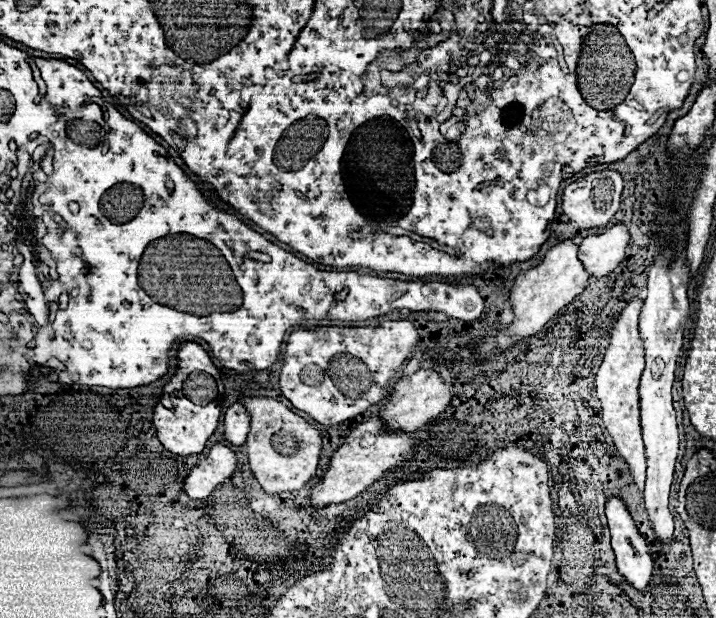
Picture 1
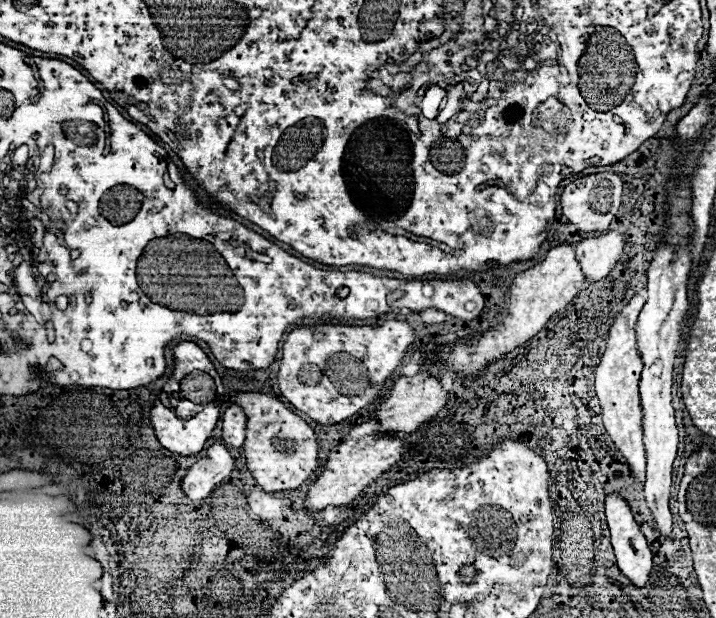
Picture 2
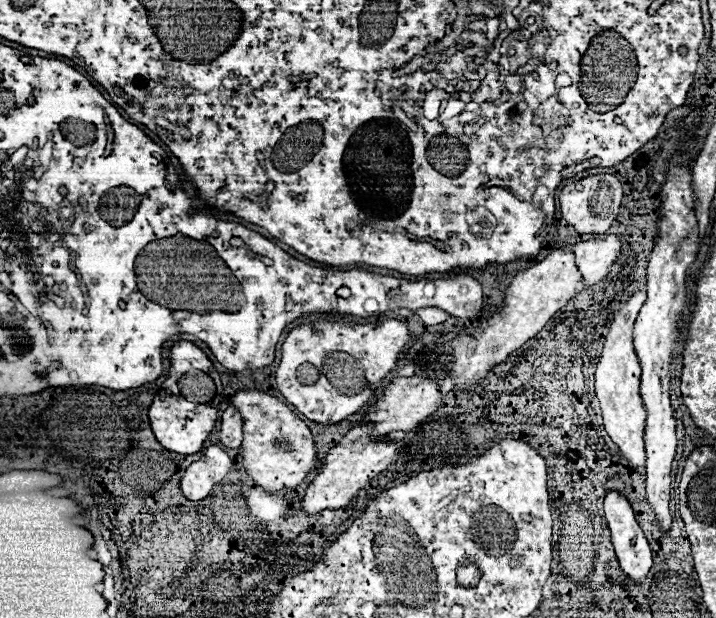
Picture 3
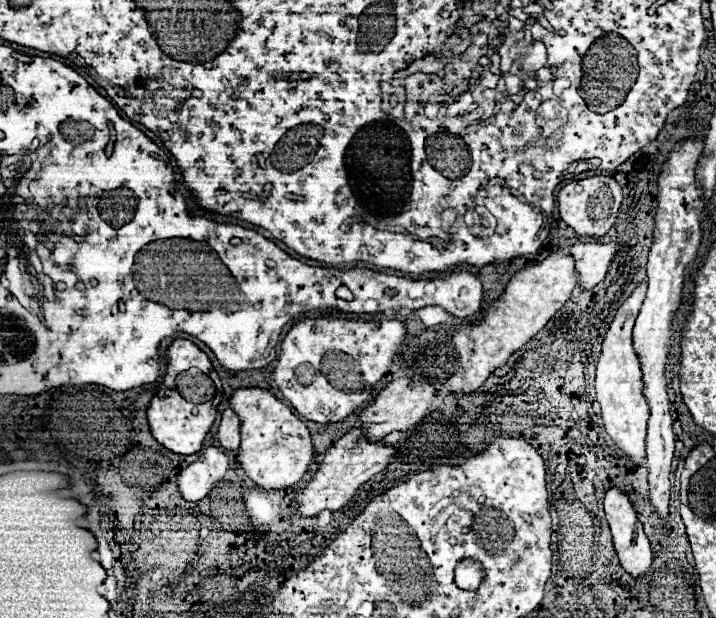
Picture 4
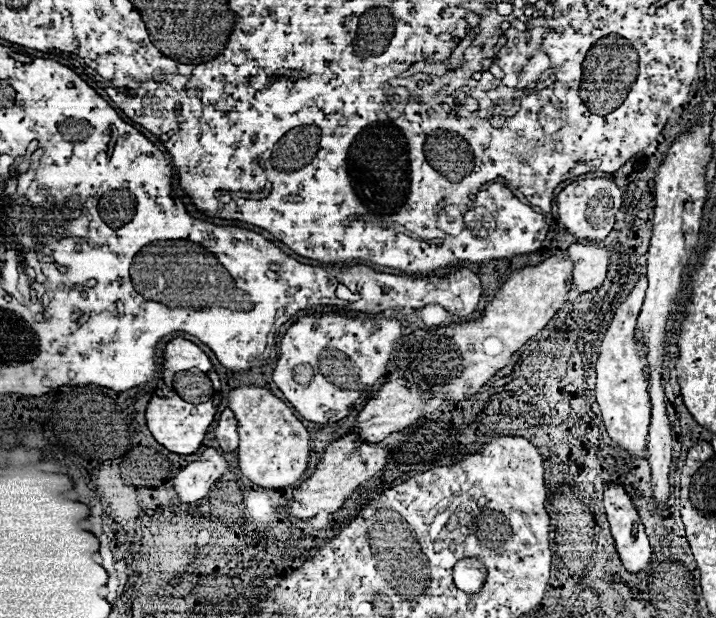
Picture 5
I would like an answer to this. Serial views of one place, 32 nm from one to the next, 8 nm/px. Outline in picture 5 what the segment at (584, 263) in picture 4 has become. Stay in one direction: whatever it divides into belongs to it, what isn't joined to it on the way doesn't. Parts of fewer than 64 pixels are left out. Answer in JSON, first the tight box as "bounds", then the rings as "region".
{"bounds":[568,244,612,294],"region":[[[572,244],[568,258],[574,262],[574,294],[590,292],[600,286],[608,272],[608,260],[612,250],[600,244]]]}

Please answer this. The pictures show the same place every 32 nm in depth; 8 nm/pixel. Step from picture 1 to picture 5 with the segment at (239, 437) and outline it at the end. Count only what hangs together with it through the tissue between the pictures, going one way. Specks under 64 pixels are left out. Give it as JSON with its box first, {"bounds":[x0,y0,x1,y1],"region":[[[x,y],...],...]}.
{"bounds":[216,410,238,452],"region":[[[224,410],[216,428],[216,440],[224,452],[234,452],[238,448],[238,422],[232,410]]]}

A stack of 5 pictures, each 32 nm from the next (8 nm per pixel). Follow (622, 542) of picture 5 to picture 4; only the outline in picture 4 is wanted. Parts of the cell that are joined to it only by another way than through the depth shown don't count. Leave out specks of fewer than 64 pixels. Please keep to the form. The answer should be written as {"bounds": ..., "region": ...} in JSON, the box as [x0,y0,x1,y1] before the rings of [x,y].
{"bounds":[604,488,652,578],"region":[[[610,488],[604,496],[604,512],[622,568],[630,576],[642,578],[652,564],[652,548],[628,496]]]}

